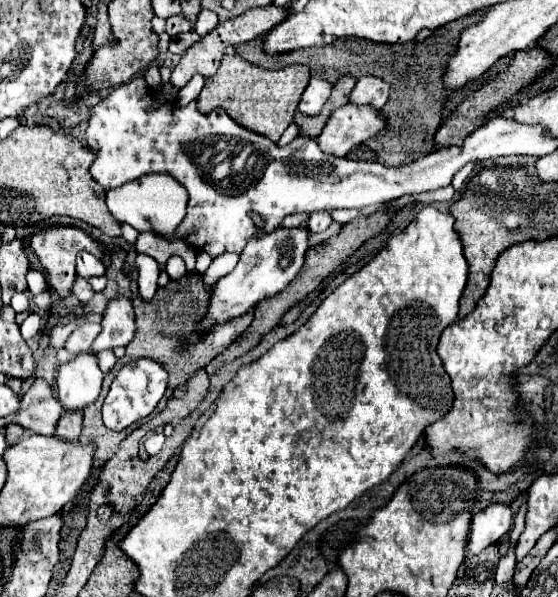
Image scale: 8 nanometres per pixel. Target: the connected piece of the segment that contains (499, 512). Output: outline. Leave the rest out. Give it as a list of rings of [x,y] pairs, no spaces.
[[[490,504],[476,512],[468,535],[467,553],[478,555],[490,544],[496,544],[512,528],[512,510],[508,504]]]

